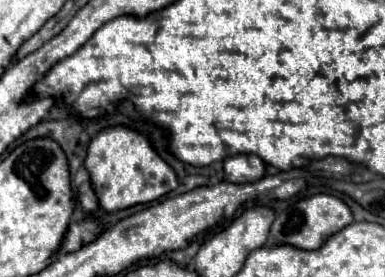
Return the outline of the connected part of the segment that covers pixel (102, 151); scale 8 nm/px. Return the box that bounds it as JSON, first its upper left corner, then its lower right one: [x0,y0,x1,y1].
[85,125,177,211]

